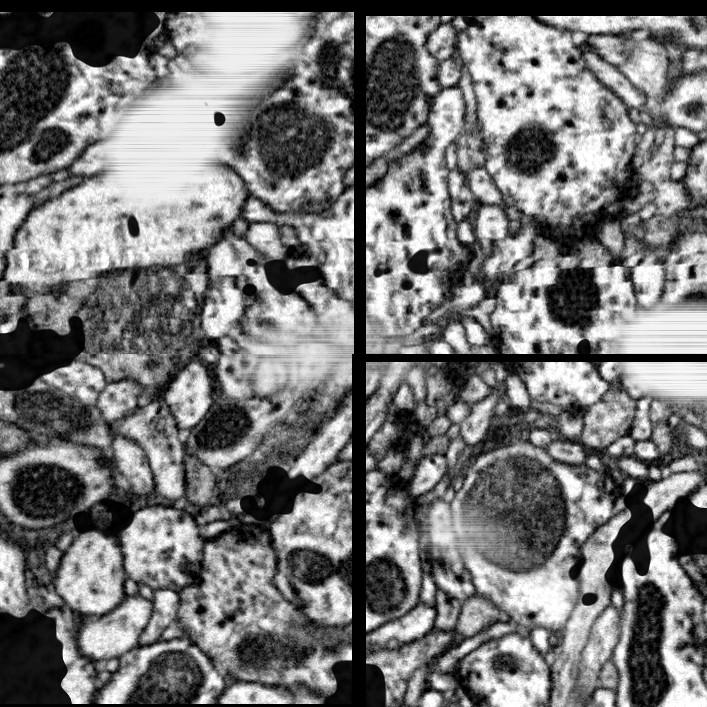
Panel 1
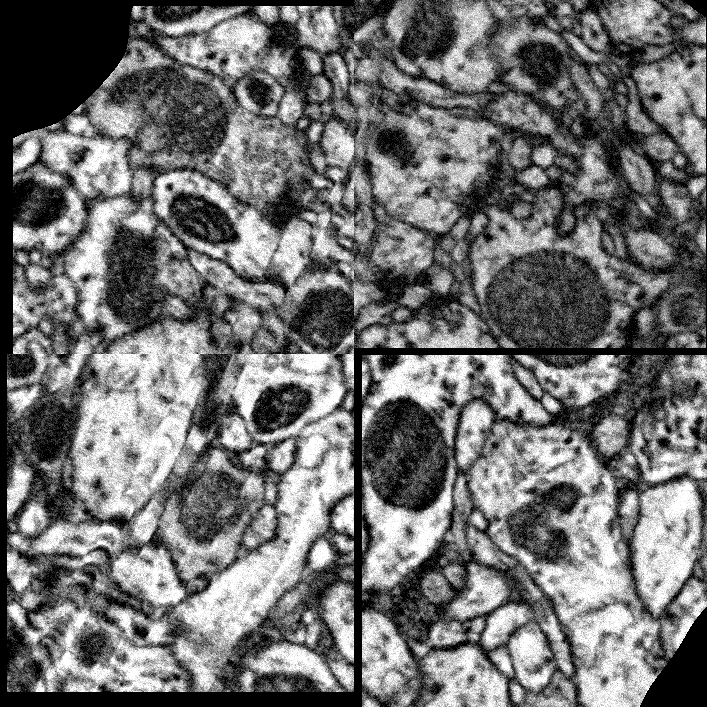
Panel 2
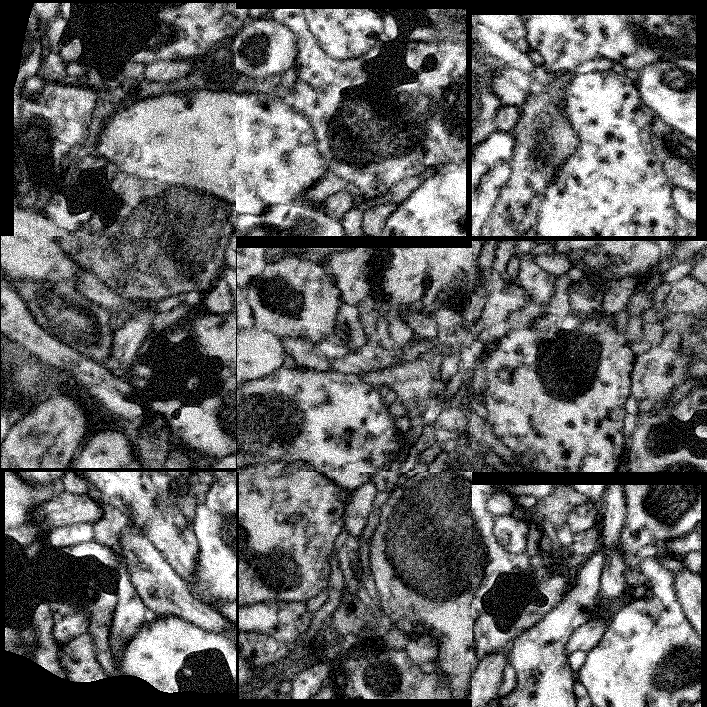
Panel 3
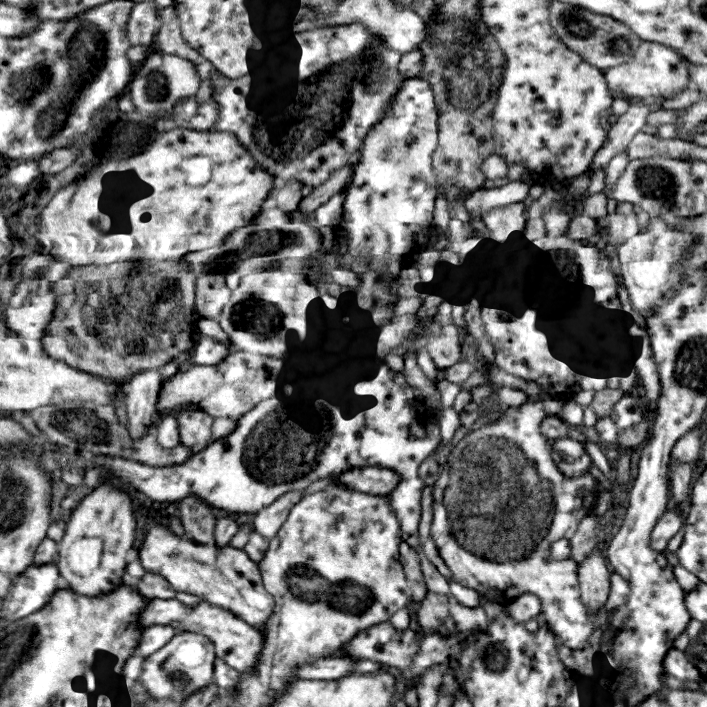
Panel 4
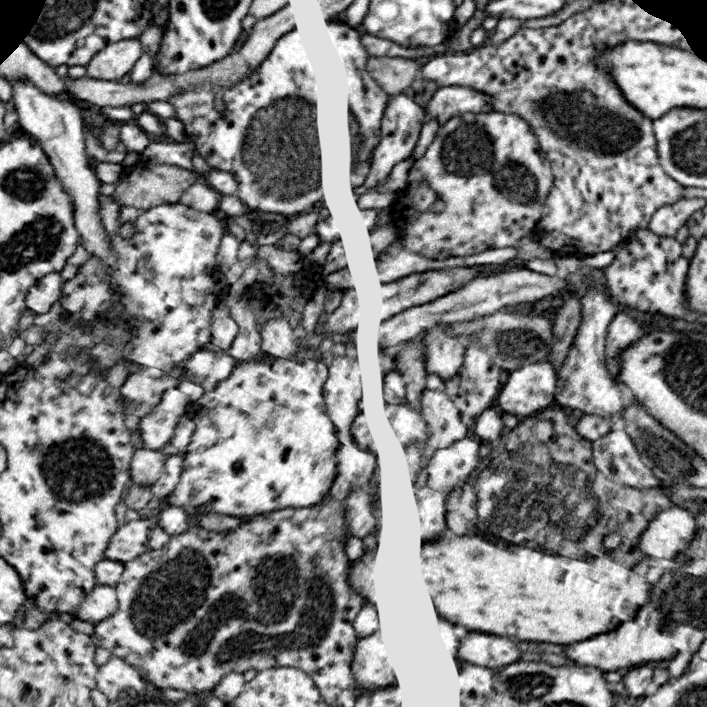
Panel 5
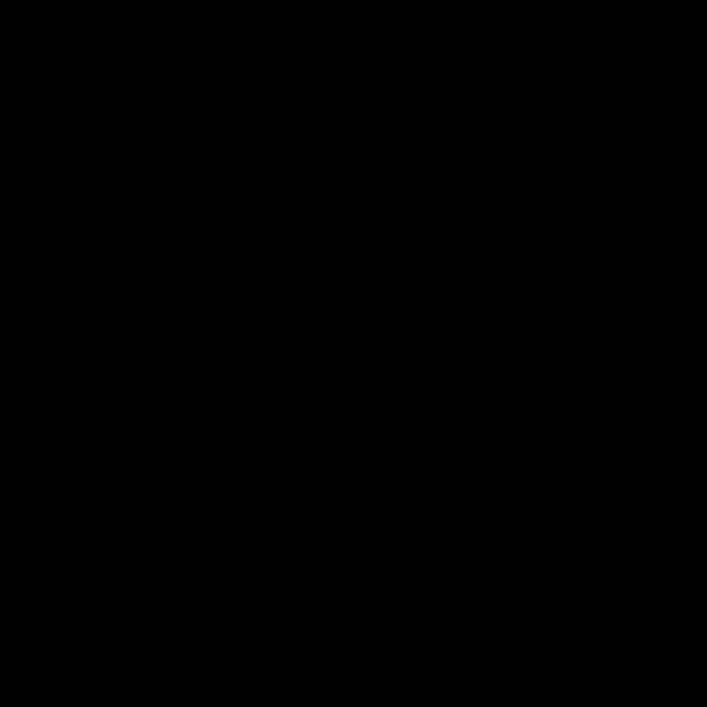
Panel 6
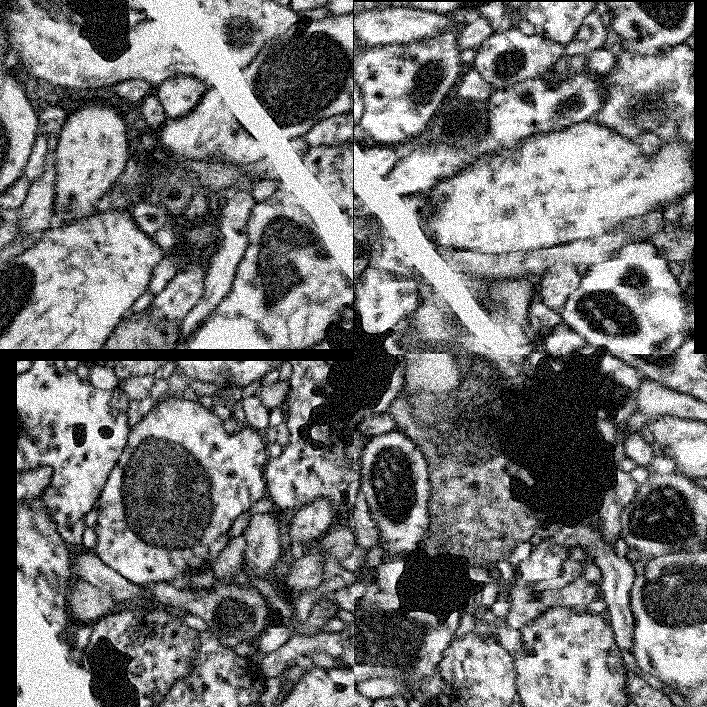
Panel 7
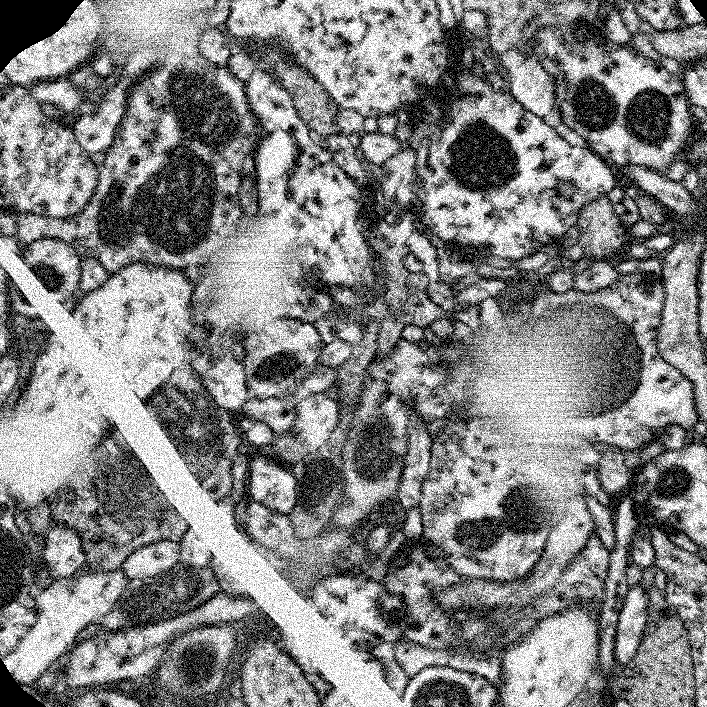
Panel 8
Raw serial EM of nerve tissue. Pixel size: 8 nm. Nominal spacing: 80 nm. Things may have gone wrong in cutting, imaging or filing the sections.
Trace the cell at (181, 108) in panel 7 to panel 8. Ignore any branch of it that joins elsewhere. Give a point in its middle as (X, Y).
(269, 483)

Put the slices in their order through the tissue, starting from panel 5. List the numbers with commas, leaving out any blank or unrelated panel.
5, 1, 8, 3, 4, 2, 7

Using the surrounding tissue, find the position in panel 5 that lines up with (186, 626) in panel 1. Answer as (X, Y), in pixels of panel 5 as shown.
(659, 189)

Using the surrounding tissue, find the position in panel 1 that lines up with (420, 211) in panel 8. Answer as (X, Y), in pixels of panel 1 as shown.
(493, 302)

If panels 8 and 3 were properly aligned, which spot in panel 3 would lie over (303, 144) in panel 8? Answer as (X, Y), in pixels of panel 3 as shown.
(477, 211)

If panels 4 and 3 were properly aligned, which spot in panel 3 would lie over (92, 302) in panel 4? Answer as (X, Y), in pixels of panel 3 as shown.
(140, 215)

